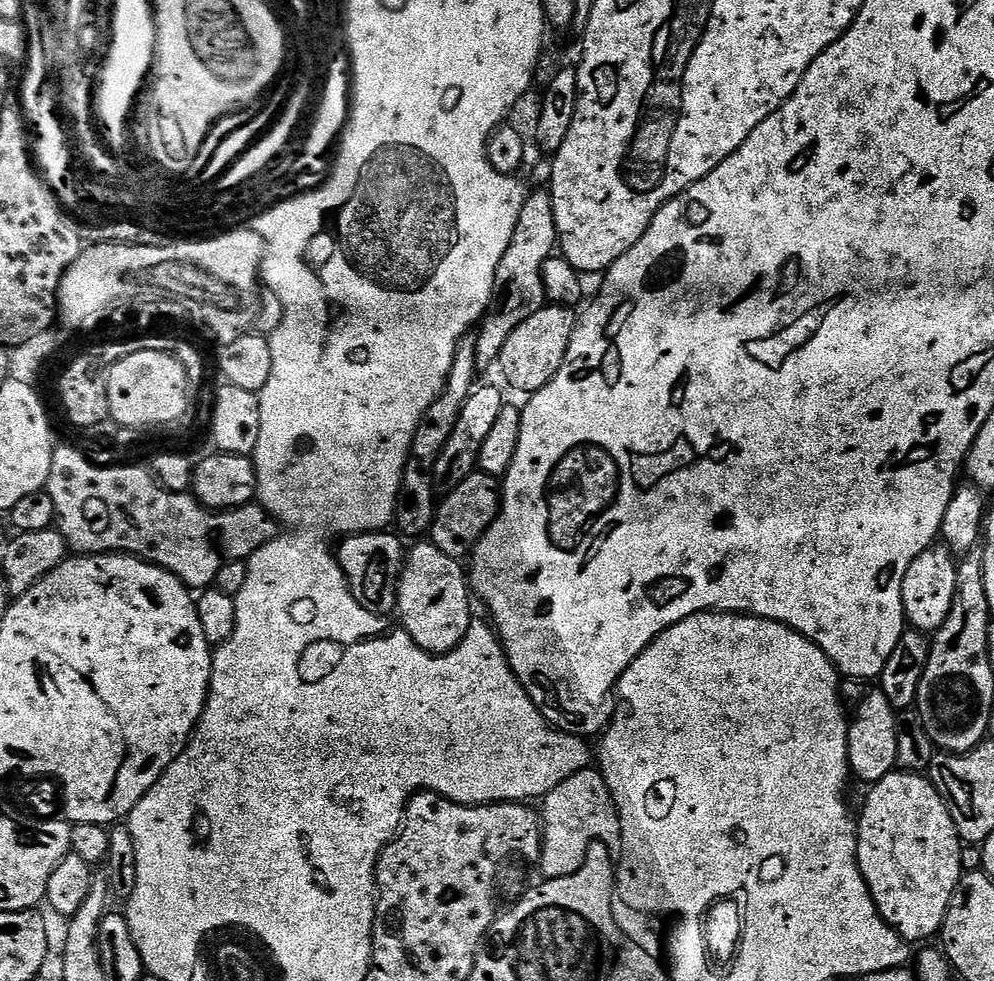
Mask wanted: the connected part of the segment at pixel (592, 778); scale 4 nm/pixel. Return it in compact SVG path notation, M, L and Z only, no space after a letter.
M589 766L578 774L570 774L562 786L554 786L554 790L543 797L543 804L544 845L540 847L538 867L544 880L566 878L578 871L596 840L608 847L612 857L619 857L622 850L620 816L616 813L616 803L604 776L595 767Z

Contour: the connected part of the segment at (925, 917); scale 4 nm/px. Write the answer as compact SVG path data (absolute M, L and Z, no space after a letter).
M903 770L891 772L890 774L886 774L886 778L882 778L878 783L871 785L867 791L868 797L864 800L864 813L858 816L858 827L856 829L856 837L858 838L858 866L866 878L868 889L885 922L904 940L909 942L915 942L915 940L924 940L920 942L931 941L928 939L931 936L933 939L939 933L942 925L944 925L946 910L950 906L950 898L954 894L954 890L959 886L962 875L962 869L960 867L960 849L962 844L958 830L954 826L954 818L950 814L947 802L938 794L938 790L933 786L932 781L928 779L927 775L919 772L906 772Z

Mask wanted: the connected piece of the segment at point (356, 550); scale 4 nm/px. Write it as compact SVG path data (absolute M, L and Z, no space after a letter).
M392 530L357 532L355 536L345 536L339 541L338 559L345 581L360 606L370 610L374 616L388 618L391 612L393 615L397 611L398 586L406 555L406 544L403 542Z

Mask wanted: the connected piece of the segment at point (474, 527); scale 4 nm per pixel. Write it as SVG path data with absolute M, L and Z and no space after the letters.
M479 470L471 472L455 490L437 503L436 517L430 529L431 543L436 544L442 554L450 554L450 558L463 561L495 522L501 503L501 481Z

